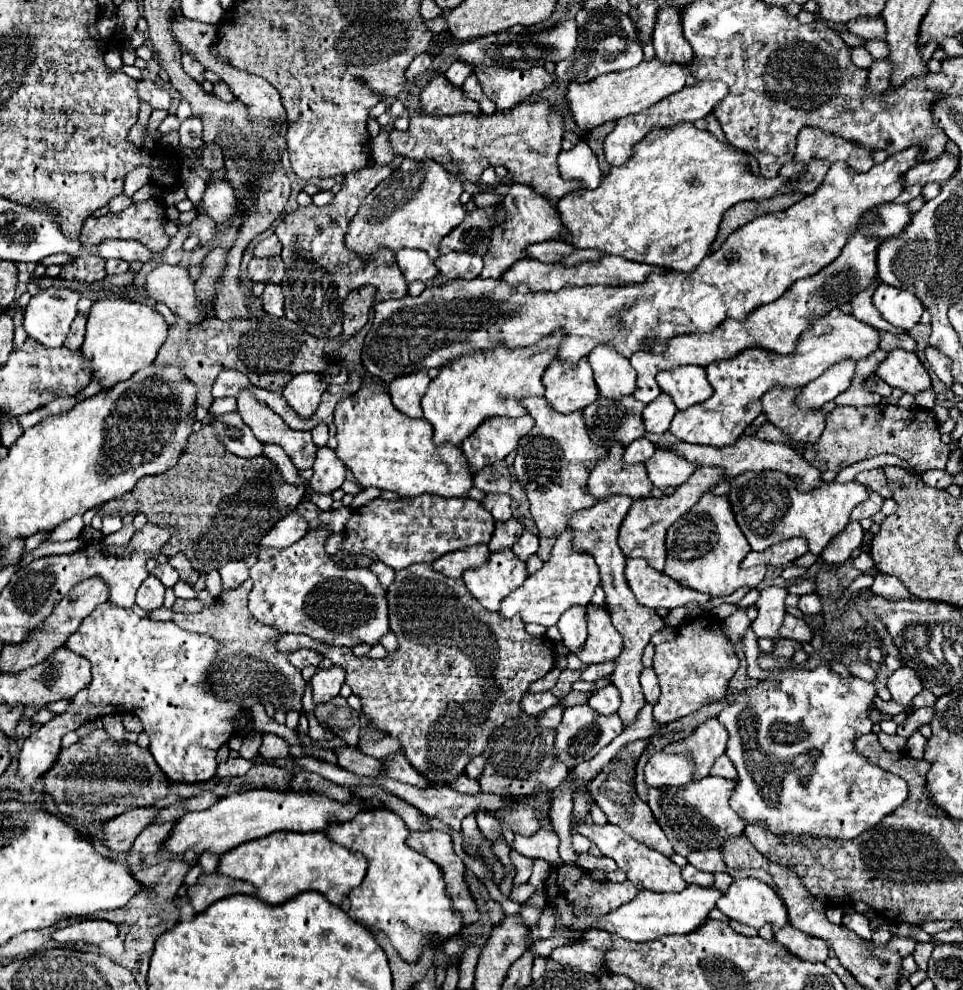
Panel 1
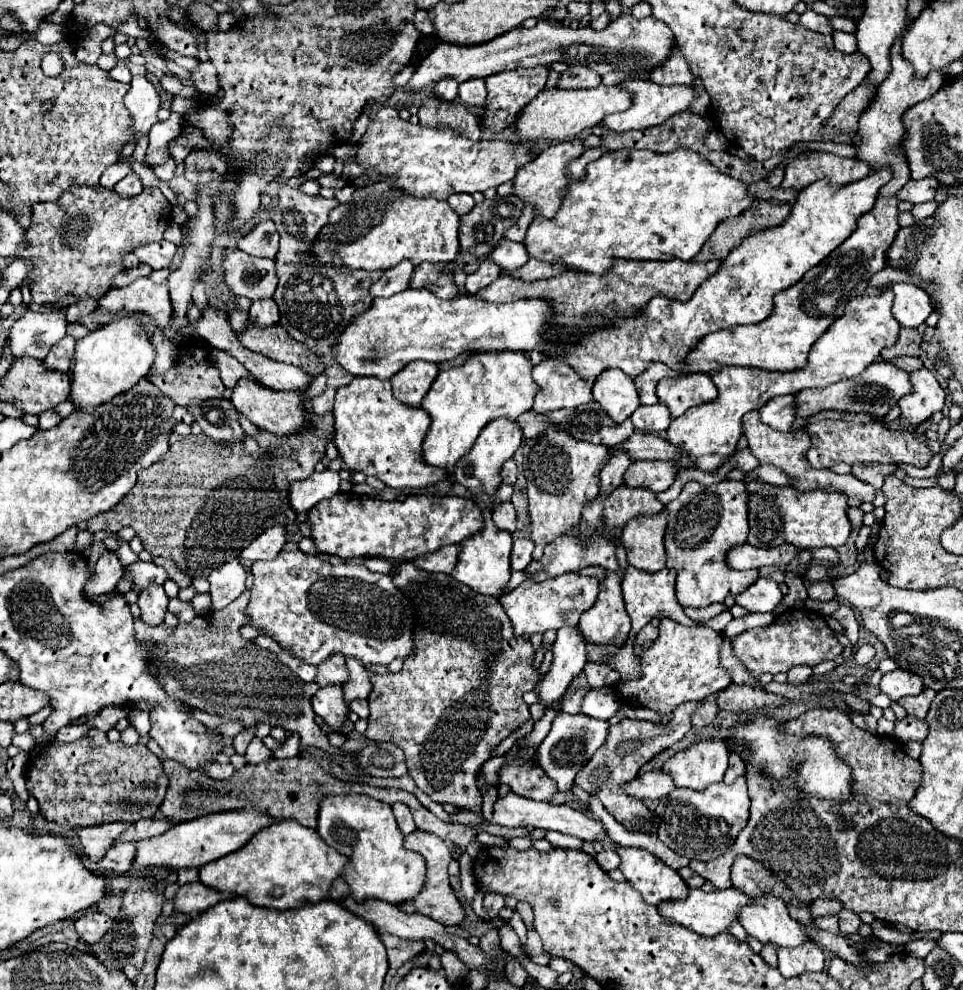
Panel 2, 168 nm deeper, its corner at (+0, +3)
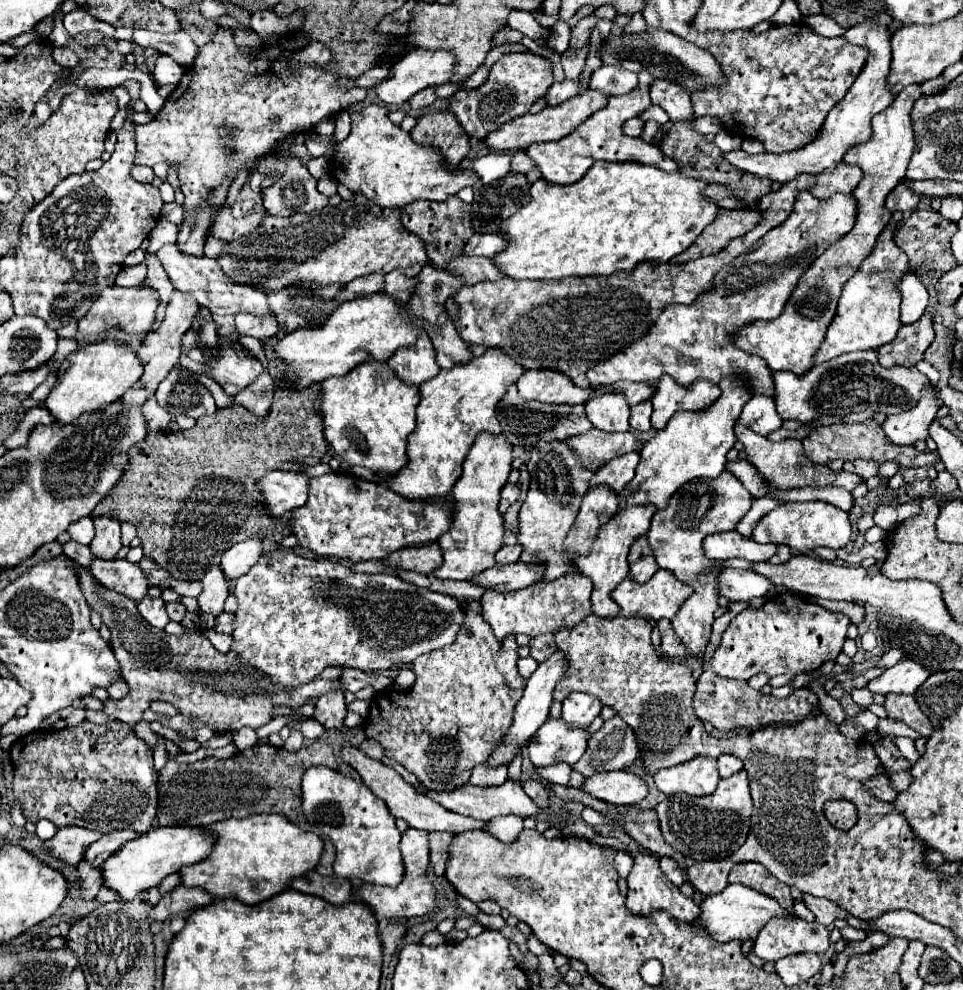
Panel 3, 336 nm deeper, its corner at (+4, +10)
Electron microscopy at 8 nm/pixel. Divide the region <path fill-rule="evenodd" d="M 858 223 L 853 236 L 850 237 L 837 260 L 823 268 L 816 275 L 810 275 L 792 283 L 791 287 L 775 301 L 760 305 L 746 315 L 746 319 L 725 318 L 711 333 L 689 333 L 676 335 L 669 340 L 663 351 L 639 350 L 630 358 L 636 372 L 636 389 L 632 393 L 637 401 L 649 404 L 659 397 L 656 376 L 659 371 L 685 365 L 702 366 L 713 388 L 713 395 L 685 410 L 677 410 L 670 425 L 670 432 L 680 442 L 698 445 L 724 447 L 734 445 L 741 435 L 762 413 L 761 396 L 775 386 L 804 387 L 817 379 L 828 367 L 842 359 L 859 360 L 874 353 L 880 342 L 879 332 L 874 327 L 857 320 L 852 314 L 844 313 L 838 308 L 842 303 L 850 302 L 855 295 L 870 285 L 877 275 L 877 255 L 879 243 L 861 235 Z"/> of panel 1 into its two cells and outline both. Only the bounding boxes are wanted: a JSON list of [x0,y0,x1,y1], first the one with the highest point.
[[630,223,879,404],[670,308,880,447]]

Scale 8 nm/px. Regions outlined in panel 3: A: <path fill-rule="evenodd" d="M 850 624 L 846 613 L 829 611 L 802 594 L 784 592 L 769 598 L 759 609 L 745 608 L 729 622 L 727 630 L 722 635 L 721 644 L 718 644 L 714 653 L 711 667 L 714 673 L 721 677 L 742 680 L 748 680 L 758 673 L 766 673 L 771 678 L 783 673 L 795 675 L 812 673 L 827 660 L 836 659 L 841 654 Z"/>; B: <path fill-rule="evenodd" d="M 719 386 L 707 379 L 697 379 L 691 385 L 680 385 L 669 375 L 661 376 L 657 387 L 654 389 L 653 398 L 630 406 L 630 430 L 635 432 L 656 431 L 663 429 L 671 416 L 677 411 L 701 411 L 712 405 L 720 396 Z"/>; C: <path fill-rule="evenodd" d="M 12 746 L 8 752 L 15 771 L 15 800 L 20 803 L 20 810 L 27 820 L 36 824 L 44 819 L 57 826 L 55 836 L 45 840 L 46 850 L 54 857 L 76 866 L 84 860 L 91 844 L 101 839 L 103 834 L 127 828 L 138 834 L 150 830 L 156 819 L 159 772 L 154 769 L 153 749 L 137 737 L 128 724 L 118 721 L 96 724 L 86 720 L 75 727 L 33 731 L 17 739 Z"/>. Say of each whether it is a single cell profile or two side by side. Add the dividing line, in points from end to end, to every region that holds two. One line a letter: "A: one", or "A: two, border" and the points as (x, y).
A: one
B: two, border (650, 400), (650, 423), (653, 430)
C: two, border (58, 828), (60, 826), (75, 825), (100, 830), (103, 833)

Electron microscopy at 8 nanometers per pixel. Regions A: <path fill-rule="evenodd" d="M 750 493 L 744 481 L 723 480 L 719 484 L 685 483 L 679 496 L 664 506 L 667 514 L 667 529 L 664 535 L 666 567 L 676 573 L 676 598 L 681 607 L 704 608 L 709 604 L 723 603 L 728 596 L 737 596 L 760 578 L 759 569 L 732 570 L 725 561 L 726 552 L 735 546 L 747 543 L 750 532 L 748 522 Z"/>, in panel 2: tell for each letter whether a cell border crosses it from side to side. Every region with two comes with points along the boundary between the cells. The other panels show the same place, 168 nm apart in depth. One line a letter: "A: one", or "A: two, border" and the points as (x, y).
A: one

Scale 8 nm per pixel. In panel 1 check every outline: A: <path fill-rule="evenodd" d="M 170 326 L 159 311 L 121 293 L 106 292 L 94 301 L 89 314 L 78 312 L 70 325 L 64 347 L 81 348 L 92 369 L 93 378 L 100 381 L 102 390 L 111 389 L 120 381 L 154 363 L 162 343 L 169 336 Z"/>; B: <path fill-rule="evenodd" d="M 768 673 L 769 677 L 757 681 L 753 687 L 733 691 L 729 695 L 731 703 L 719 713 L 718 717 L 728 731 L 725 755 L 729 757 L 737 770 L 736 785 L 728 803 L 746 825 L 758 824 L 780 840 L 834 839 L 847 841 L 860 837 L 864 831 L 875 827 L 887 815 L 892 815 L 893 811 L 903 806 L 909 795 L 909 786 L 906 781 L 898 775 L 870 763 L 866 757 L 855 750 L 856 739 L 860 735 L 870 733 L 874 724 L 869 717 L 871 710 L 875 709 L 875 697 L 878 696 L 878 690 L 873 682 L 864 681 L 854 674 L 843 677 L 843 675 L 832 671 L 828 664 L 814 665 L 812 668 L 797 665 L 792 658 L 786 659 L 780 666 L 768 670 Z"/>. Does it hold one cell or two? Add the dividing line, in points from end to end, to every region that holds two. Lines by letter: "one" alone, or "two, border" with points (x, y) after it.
A: two, border (88, 314), (83, 339), (80, 344), (81, 347)
B: one

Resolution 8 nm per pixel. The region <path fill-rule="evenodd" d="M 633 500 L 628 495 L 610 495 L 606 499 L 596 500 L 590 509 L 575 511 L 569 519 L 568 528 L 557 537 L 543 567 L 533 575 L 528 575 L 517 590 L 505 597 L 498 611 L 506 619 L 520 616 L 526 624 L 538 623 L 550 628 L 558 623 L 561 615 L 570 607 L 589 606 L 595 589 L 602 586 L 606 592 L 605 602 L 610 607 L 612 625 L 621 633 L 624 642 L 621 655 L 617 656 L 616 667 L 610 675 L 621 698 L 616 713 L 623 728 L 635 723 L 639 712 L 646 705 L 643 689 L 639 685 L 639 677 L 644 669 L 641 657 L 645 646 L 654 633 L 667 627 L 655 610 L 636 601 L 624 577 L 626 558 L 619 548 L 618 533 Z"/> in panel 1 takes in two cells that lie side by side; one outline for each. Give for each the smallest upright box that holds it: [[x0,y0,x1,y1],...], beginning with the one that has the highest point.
[[568,495,667,728],[498,528,600,628]]

